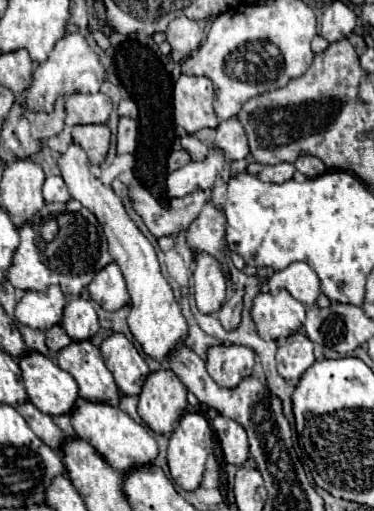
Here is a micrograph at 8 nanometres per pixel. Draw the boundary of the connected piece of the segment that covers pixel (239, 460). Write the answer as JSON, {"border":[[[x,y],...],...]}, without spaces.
{"border":[[[216,415],[212,419],[212,427],[214,427],[214,431],[220,439],[226,463],[240,467],[250,455],[244,427],[240,423],[236,423],[234,419],[228,419],[228,417],[222,417],[222,415]]]}

